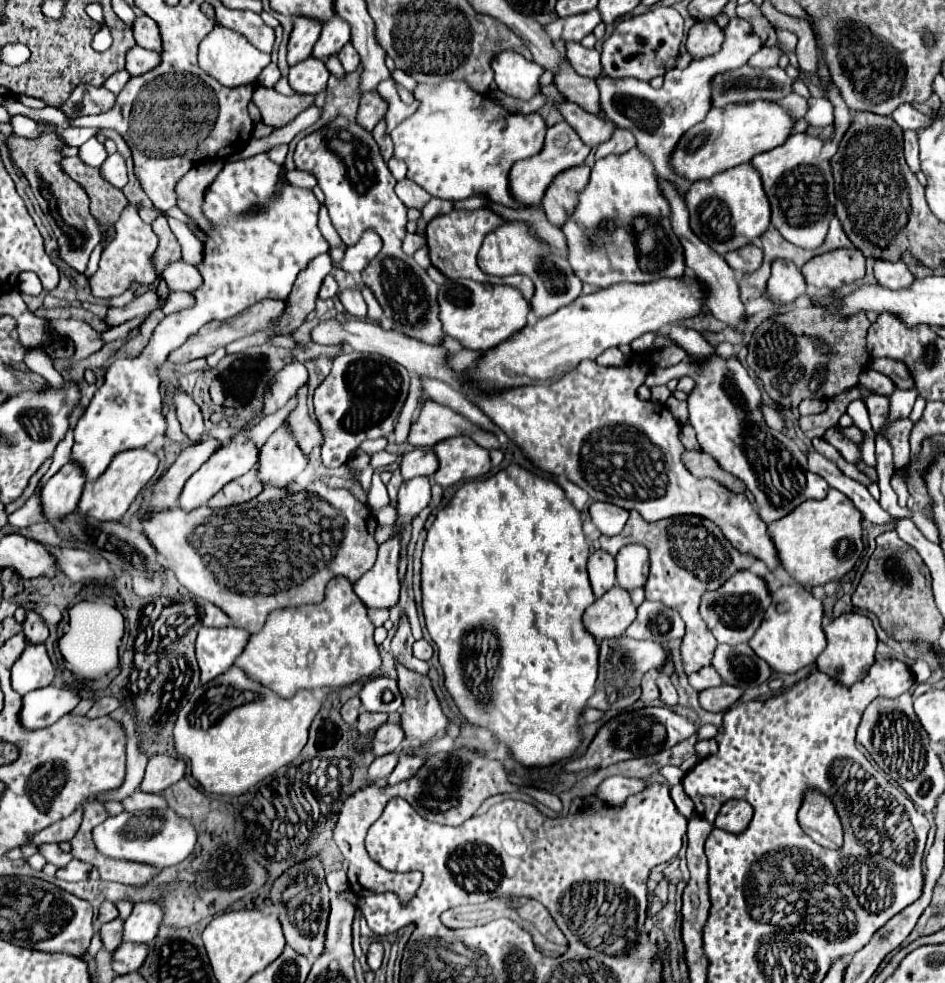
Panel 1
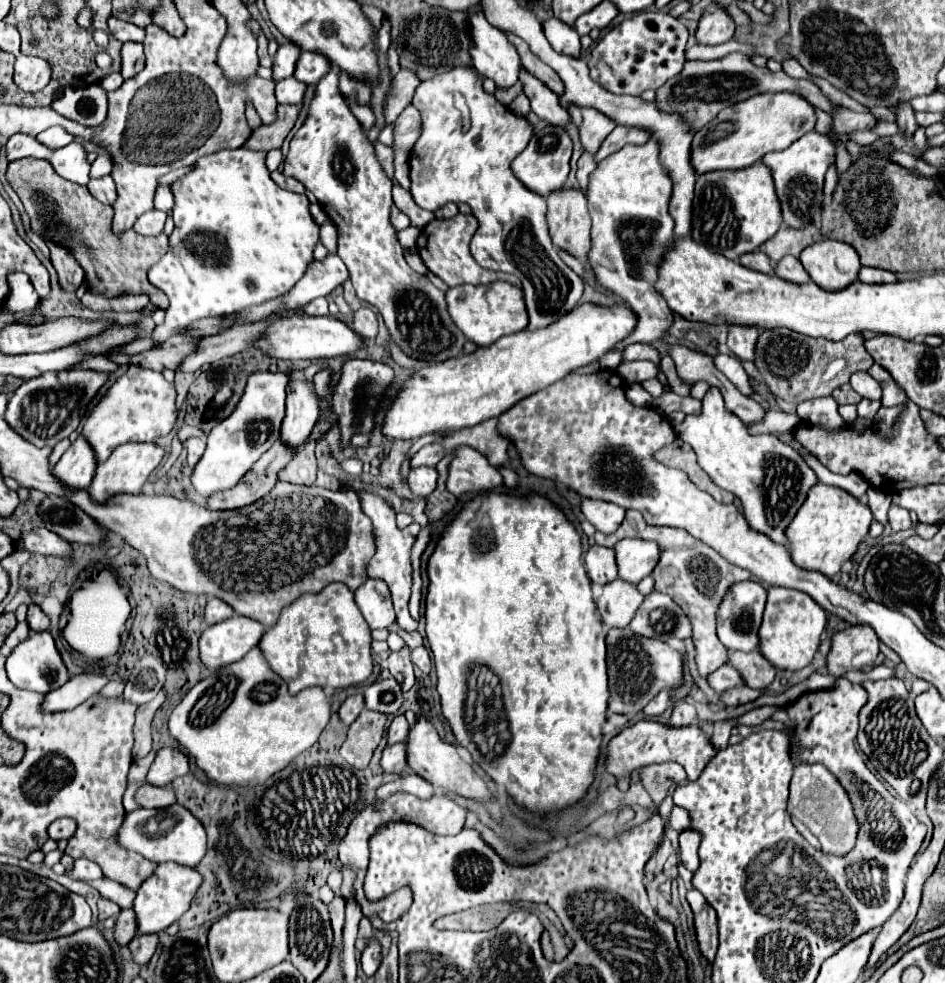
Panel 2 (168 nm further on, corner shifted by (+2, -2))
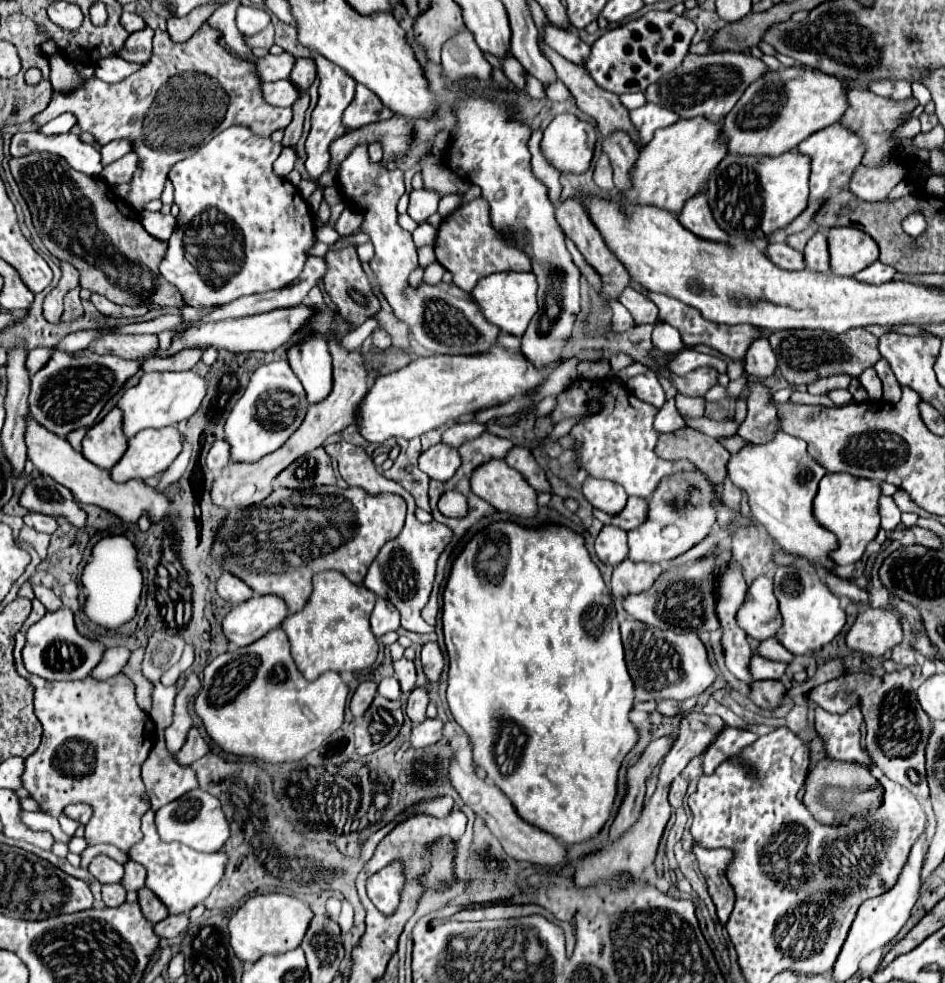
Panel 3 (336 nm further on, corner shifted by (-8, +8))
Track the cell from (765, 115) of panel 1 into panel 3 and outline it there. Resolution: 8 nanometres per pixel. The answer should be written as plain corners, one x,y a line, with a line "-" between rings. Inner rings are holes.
788,67
788,69
764,73
764,77
754,81
744,91
744,95
738,99
734,109
724,117
724,135
730,139
730,143
728,143
730,153
738,153
738,155
782,155
786,151
796,149
812,133
840,121
840,117
848,109
846,93
848,93
846,79
826,75
822,71
814,71
814,69
806,69
806,67

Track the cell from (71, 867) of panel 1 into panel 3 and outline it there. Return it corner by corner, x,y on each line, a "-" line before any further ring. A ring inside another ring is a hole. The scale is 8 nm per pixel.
96,855
92,863
88,865
88,871
100,881
100,883
120,883
124,877
124,865
116,863
114,859
106,855

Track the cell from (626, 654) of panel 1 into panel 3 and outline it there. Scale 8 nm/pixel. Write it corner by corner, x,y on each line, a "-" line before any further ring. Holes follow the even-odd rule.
624,619
620,623
620,631
626,665
636,685
636,701
684,701
688,697
698,697
714,683
716,671
712,669
708,651
696,633
676,635
674,631
662,631
636,619

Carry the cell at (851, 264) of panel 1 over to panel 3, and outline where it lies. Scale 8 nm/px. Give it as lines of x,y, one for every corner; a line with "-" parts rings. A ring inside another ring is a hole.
832,227
830,243
830,269
834,275
856,275
870,263
878,261
878,245
868,233
854,227

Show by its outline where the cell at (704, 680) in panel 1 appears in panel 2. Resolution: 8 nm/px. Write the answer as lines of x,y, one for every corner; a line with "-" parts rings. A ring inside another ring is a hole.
726,663
724,667
720,667
716,673
708,675
706,679
708,679
708,685
710,685
716,693
722,693
722,691
732,689
732,687
736,687
736,685
742,683
742,677
738,675
738,671
736,671
734,667
730,667
728,663

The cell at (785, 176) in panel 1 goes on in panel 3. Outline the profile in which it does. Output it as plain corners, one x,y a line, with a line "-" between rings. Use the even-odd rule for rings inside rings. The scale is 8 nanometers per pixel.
834,123
826,129
816,131
814,135
810,135
806,141
802,141
798,145
798,151
808,155
812,159
812,175
810,175
810,201
818,201
818,197
824,197
824,193
834,185
834,181
838,179
838,187
848,187
854,171
860,167
866,145
862,143
862,139
846,129
840,123

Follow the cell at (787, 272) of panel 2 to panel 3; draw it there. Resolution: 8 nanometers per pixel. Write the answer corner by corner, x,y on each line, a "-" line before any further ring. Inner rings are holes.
818,231
804,249
806,267
812,271
828,273
830,271
830,253
828,253
828,235
826,231

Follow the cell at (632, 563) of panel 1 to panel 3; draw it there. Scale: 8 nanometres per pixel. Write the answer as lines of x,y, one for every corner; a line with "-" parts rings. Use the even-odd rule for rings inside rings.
694,469
694,473
678,473
676,477
660,481
654,497
648,501
646,521
628,531
628,557
632,561
664,563
698,545
716,523
714,493
718,493
716,485
700,469

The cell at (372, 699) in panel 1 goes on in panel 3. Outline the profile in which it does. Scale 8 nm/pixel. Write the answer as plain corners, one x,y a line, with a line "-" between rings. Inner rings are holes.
394,677
382,679
378,685
378,693
386,699
398,699
400,697
400,683

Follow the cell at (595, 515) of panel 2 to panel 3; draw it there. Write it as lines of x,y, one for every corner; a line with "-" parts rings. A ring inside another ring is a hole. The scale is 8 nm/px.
588,477
582,483
582,495
596,509
602,509
606,513
622,511
622,507
626,505
626,499
628,499
622,485
618,485
614,481
606,481
606,479
596,479
596,477

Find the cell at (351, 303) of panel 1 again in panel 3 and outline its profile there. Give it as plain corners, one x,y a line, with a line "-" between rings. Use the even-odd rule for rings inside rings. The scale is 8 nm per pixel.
376,329
374,333
372,333
372,339
374,339
374,347
378,347
378,349
390,349
392,347
392,341
390,341
390,335
384,331
384,329

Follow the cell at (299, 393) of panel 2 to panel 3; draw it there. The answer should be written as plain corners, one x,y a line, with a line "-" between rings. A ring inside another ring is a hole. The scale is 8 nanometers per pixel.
312,333
286,353
292,371
306,389
308,401
318,403
326,399
332,389
332,357
324,335

